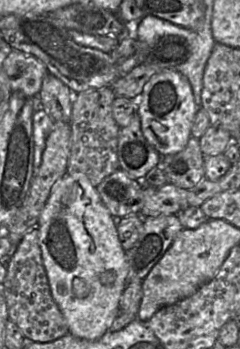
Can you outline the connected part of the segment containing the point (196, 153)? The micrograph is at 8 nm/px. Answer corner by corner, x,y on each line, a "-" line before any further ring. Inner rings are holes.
191,136
186,147
176,153
161,156
160,167
168,183
190,190
205,179
204,155
199,138

